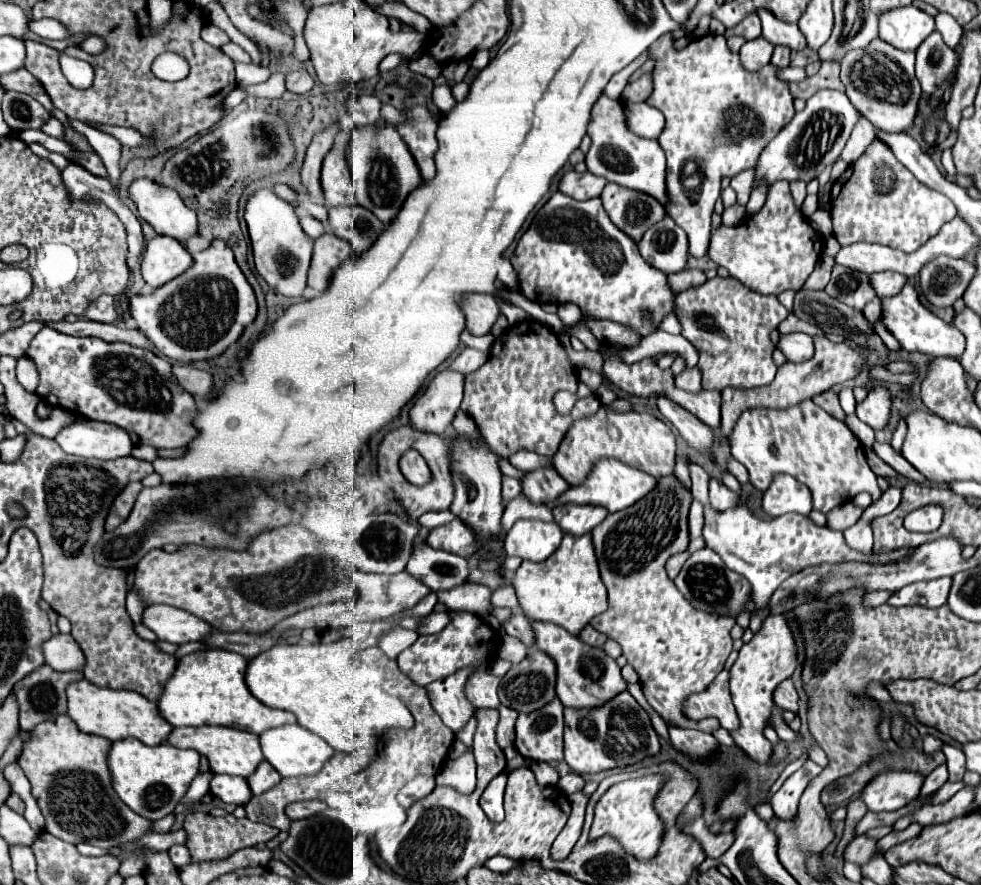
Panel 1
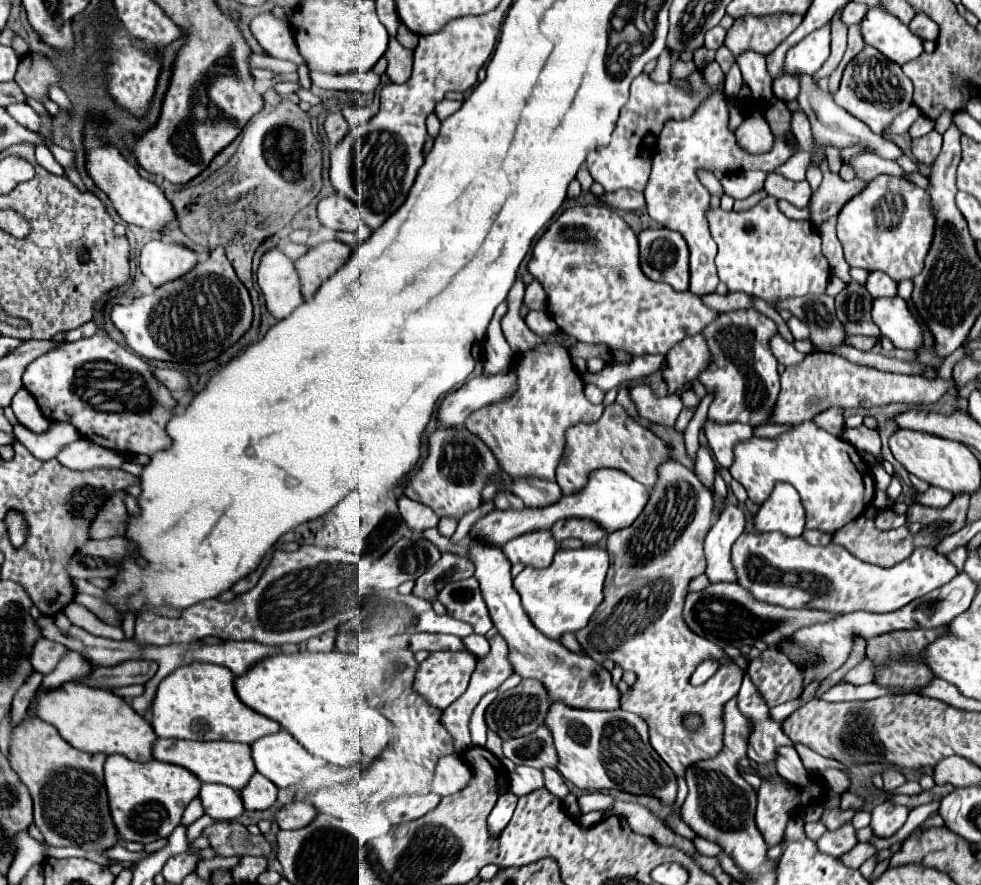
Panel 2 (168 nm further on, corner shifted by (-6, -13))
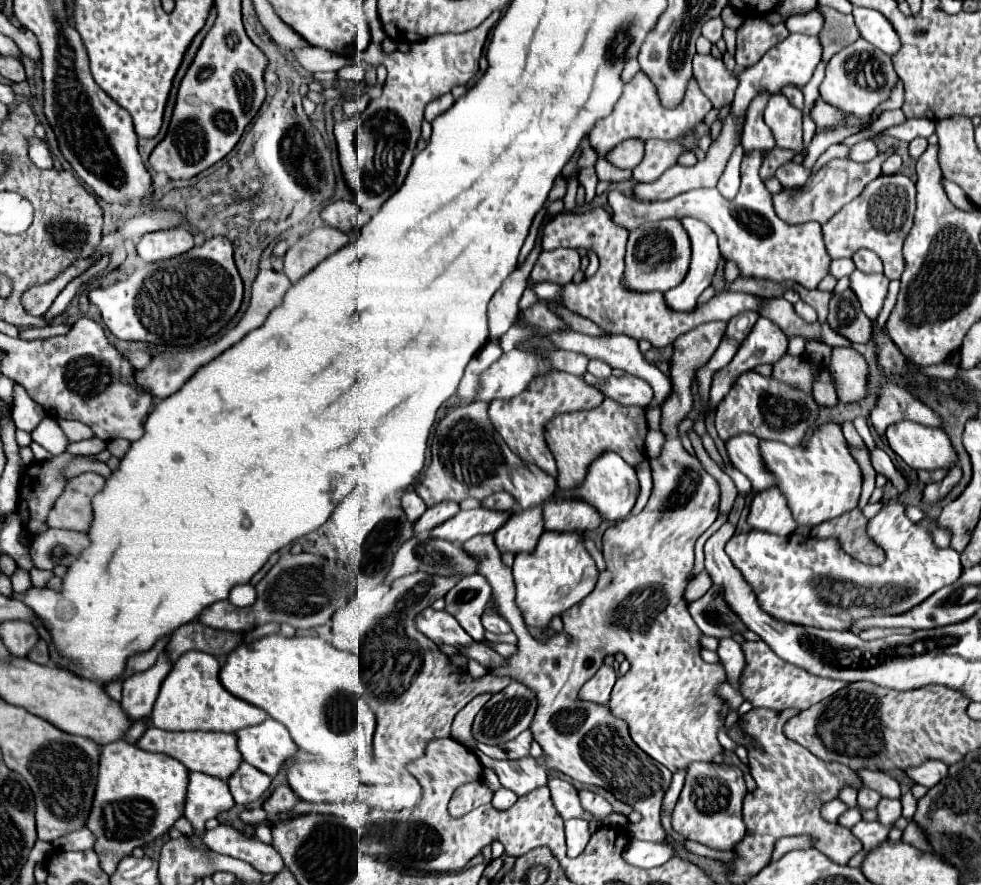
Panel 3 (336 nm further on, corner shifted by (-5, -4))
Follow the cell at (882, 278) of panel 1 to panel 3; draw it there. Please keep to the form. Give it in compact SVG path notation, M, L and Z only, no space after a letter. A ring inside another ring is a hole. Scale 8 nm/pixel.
M858 250L854 256L852 256L854 264L858 270L862 272L868 272L868 274L874 274L874 272L882 272L882 260L872 252L872 250Z

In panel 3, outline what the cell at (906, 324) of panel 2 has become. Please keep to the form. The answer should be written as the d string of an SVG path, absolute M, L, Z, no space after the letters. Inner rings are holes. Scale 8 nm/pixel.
M854 270L850 274L850 290L856 294L862 312L876 320L882 308L882 300L888 292L888 278L884 274L862 274L860 270Z

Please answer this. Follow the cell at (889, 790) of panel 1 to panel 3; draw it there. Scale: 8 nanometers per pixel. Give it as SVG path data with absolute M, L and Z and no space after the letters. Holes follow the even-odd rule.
M882 798L876 810L878 810L878 820L886 826L894 824L902 816L902 804L900 800L894 800L894 798Z

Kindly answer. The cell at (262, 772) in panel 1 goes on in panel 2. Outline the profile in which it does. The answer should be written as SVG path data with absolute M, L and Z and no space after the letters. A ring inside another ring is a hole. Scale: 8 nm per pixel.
M255 773L251 777L251 781L247 783L247 787L241 791L241 799L245 809L253 811L253 809L269 809L275 799L277 799L277 787L263 775Z

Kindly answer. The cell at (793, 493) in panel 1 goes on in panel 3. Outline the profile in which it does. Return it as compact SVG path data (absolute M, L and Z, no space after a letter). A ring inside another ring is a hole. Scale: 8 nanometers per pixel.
M770 488L758 492L750 504L748 524L754 530L764 530L778 536L788 536L796 530L796 522L780 490Z

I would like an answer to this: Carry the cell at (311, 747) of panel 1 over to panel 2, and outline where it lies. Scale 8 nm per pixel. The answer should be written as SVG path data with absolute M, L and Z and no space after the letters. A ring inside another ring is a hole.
M283 729L279 733L257 739L251 749L257 771L271 779L279 789L297 785L317 767L321 767L321 761L305 751L301 743Z

